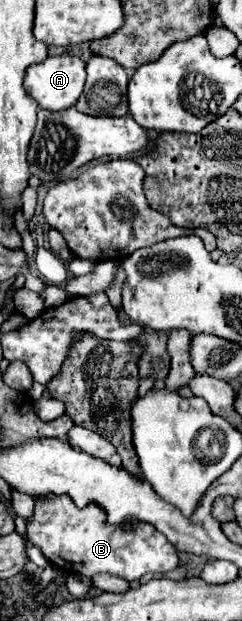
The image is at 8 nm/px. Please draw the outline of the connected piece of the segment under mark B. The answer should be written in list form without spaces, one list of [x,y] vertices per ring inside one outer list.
[[[47,496],[35,502],[35,516],[27,522],[27,534],[33,544],[37,544],[45,558],[65,568],[71,574],[83,574],[91,578],[97,572],[109,572],[125,580],[139,580],[147,572],[165,574],[177,568],[179,554],[175,546],[167,542],[151,524],[139,524],[135,532],[125,532],[123,528],[105,522],[105,514],[99,506],[87,506],[79,510],[67,496]]]

